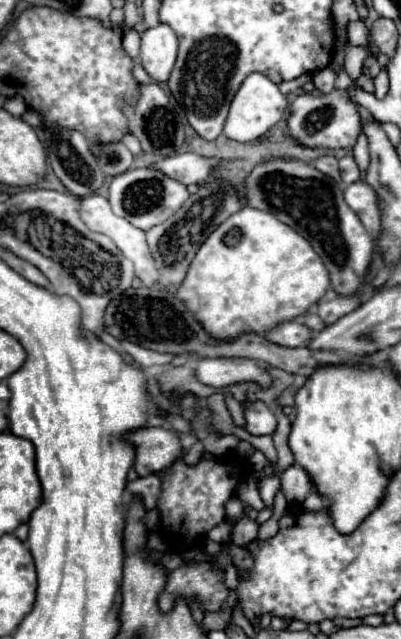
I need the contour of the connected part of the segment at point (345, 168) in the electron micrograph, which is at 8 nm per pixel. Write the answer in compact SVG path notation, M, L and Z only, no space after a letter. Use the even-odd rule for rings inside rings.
M344 156L340 160L340 172L342 172L342 182L344 184L354 184L360 180L360 170L358 170L358 164L352 156Z

